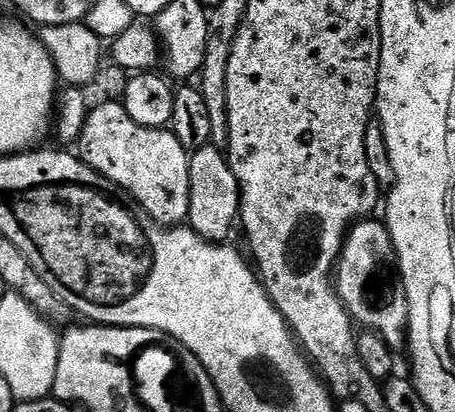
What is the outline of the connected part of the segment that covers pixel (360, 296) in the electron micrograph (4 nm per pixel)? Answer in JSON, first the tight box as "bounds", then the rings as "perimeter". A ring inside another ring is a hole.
{"bounds":[335,219,409,351],"perimeter":[[[362,219],[350,228],[345,234],[345,246],[341,248],[341,254],[337,257],[335,270],[335,288],[338,299],[343,303],[349,316],[362,330],[377,333],[389,348],[397,351],[407,341],[407,330],[409,328],[409,312],[405,299],[405,288],[401,285],[401,274],[397,267],[397,252],[393,246],[393,240],[384,220]]]}

